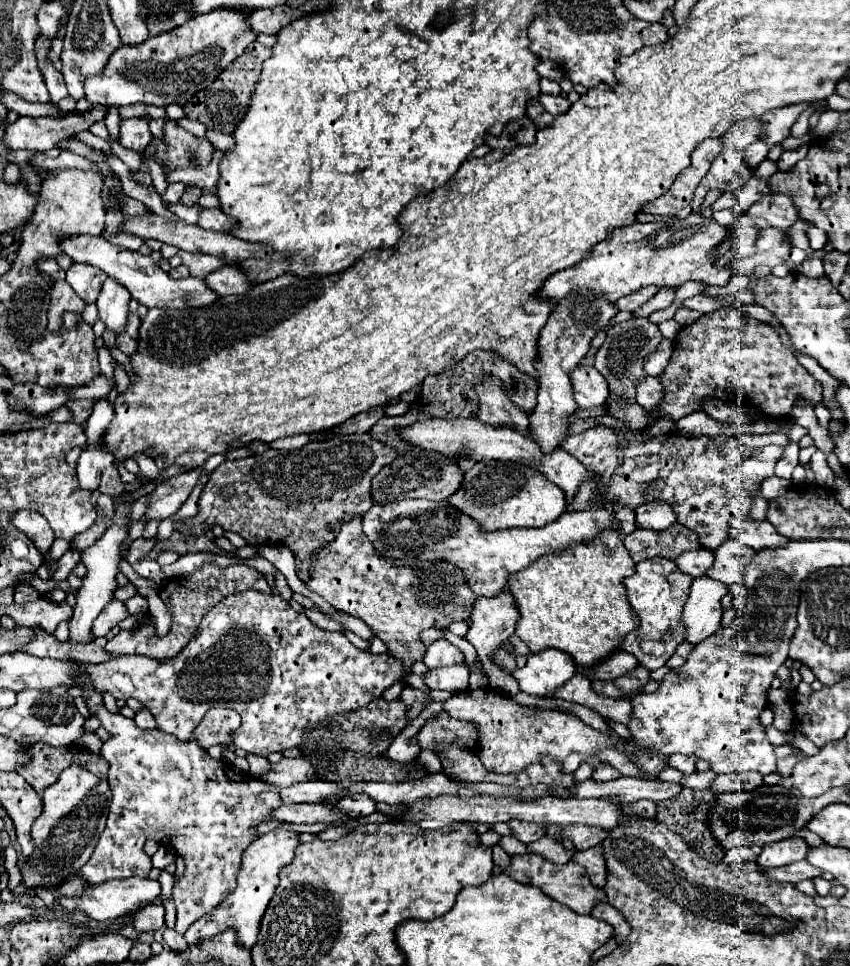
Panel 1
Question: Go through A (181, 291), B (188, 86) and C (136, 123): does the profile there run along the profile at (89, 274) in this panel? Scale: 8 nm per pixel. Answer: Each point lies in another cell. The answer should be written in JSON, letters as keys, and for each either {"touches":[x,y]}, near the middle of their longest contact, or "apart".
{"A":{"touches":[92,266]},"B":"apart","C":"apart"}

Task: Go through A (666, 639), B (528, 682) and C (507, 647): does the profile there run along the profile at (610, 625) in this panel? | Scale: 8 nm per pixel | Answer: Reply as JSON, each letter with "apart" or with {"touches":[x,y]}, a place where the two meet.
{"A":{"touches":[631,606]},"B":{"touches":[559,650]},"C":{"touches":[523,642]}}

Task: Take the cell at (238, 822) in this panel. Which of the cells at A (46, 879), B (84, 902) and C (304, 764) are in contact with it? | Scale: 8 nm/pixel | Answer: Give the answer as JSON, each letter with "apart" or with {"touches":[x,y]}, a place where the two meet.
{"A":{"touches":[104,824]},"B":{"touches":[121,878]},"C":{"touches":[269,782]}}

